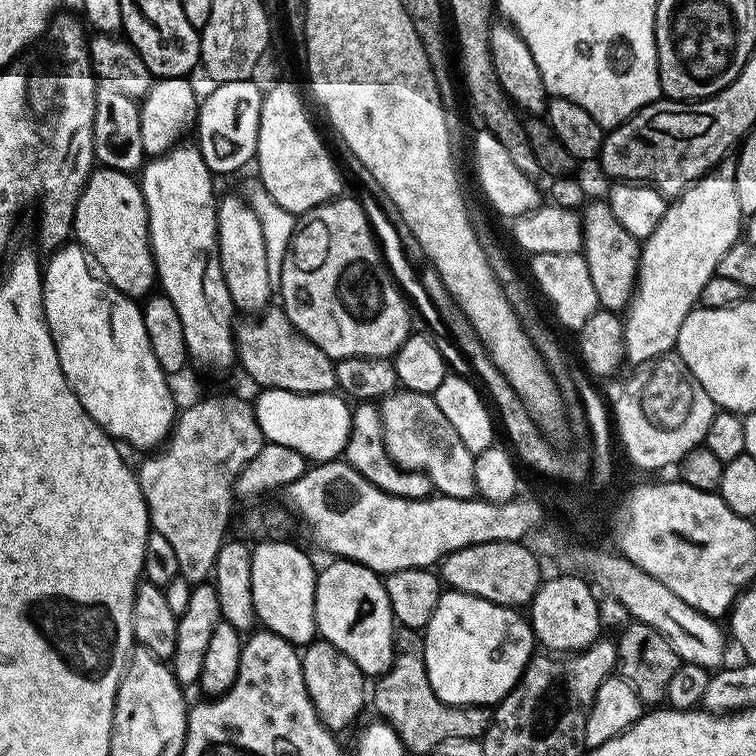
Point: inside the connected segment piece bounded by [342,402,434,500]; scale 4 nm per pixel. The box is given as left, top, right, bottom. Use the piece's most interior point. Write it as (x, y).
(365, 451)

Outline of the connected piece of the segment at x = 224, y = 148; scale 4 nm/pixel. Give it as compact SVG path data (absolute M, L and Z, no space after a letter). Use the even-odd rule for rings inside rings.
M255 79L216 84L213 92L203 97L197 116L197 147L206 166L217 177L228 176L256 159L258 126L262 118L264 92Z

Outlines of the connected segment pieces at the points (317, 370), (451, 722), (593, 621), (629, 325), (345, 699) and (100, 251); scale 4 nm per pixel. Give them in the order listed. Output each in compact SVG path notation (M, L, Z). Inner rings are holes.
M269 306L259 313L258 318L244 318L235 325L236 360L244 372L260 384L261 389L281 388L299 395L322 395L335 393L336 365L306 334L302 334L290 322L283 307Z
M397 627L394 638L394 662L386 674L382 674L375 681L376 689L371 689L370 704L376 707L376 712L383 723L390 725L394 734L404 744L405 753L424 752L431 754L438 746L438 742L450 742L450 738L470 738L480 740L487 732L492 721L492 712L487 707L478 704L447 704L434 694L434 686L430 686L430 678L426 674L424 661L424 637L417 629Z
M561 574L544 580L532 598L530 623L535 643L552 654L580 653L601 639L600 608L587 579Z
M725 158L721 160L715 168L705 173L700 179L694 181L683 193L669 203L662 222L658 222L658 230L654 230L654 234L650 234L650 238L643 241L640 250L640 275L638 277L638 283L635 292L632 293L632 301L630 301L622 316L624 322L624 358L629 365L635 366L647 360L657 360L658 357L667 356L675 349L678 330L682 330L682 322L686 322L686 318L691 314L693 308L699 305L702 290L706 287L706 282L710 282L710 278L716 275L716 267L718 266L718 262L722 262L722 257L725 256L726 250L730 250L730 246L734 246L736 241L741 239L742 213L738 206L738 190L734 190L735 173L735 159Z
M315 639L300 652L302 662L302 678L306 682L306 690L314 702L314 710L318 710L318 718L333 734L340 734L360 716L364 704L366 708L366 677L354 661L346 658L338 646L330 646L330 642Z
M97 167L76 203L72 230L80 247L88 253L104 279L124 296L144 298L157 287L156 259L152 256L148 211L135 175L113 168Z

